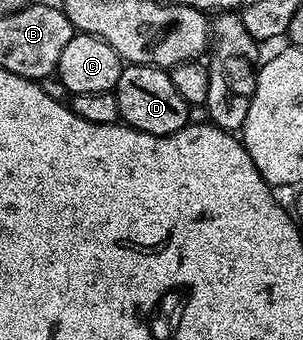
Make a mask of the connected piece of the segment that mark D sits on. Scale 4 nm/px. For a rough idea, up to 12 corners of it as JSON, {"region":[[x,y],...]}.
{"region":[[126,64],[113,94],[121,123],[167,136],[191,105],[169,71]]}

